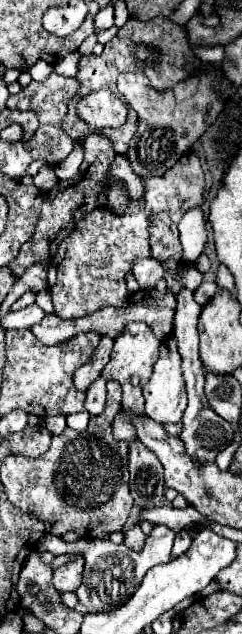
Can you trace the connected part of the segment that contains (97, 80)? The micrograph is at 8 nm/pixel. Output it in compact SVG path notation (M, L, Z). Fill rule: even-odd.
M163 16L149 22L129 18L125 26L119 28L117 36L105 44L105 50L99 56L95 54L81 56L79 72L77 72L77 80L81 82L79 94L87 95L99 88L109 88L117 92L117 76L123 72L141 72L151 80L151 84L157 90L169 90L177 82L191 76L197 64L199 58L191 52L187 42L187 32L183 26Z

